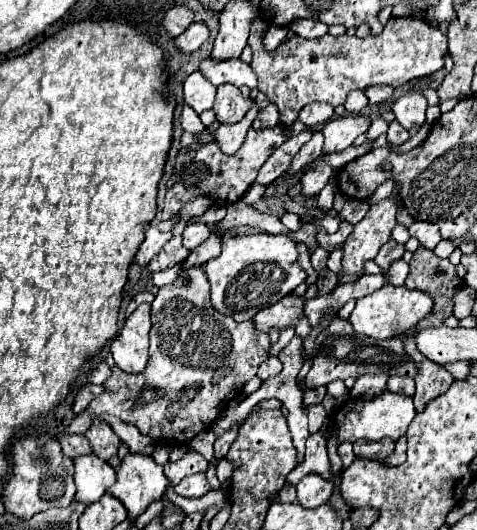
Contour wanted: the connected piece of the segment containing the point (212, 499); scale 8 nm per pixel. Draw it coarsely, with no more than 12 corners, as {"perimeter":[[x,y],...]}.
{"perimeter":[[172,488],[166,494],[186,514],[226,506],[226,490],[210,490],[200,500],[182,498]]}

